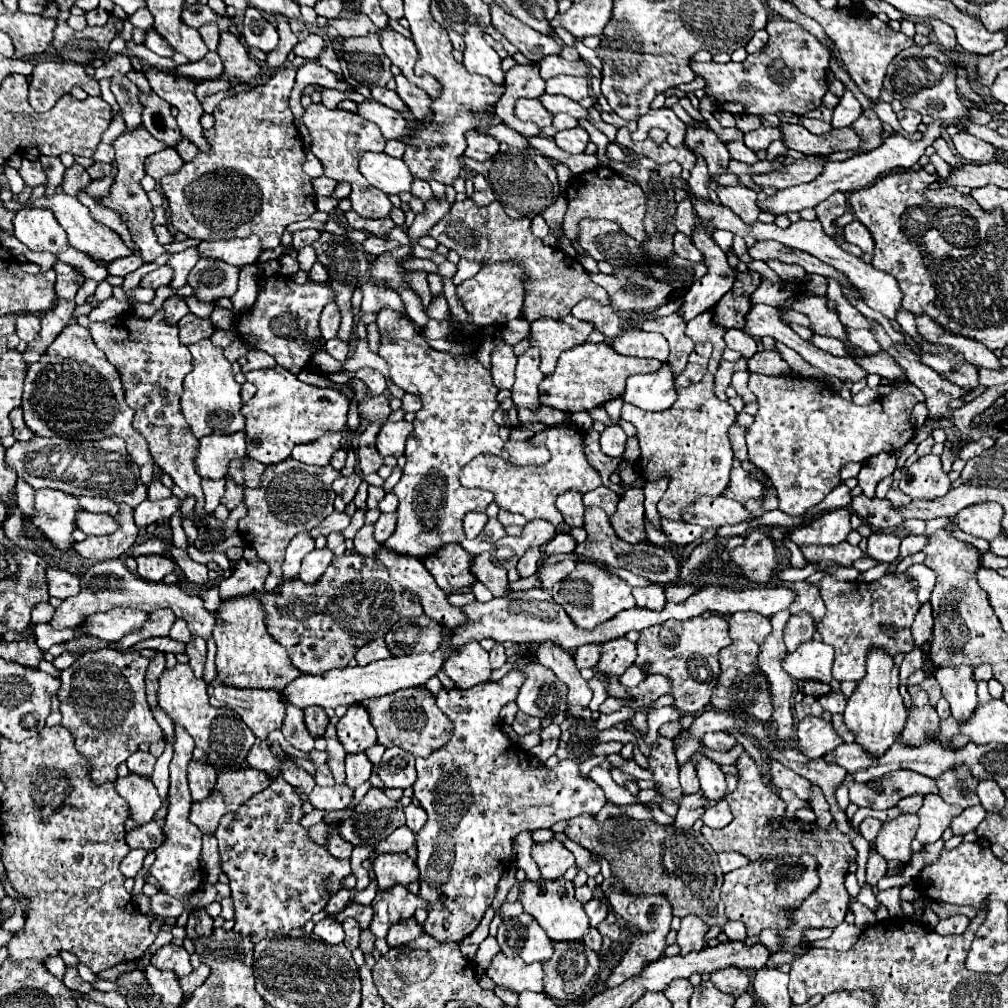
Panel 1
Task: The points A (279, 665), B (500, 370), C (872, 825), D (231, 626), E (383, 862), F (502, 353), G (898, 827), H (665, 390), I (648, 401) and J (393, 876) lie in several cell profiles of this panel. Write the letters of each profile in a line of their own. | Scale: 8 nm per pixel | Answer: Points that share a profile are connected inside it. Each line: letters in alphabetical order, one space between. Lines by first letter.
A D
B F
C
E J
G
H I

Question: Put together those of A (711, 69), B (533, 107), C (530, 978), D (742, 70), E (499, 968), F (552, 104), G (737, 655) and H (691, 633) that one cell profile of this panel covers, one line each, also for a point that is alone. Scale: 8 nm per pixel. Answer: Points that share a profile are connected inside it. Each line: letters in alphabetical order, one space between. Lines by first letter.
A D
B
C E
F
G
H

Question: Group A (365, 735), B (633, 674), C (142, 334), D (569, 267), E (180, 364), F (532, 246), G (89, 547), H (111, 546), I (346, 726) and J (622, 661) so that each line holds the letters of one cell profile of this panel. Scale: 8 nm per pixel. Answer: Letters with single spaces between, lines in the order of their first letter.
A I
B
C E
D F
G H
J

